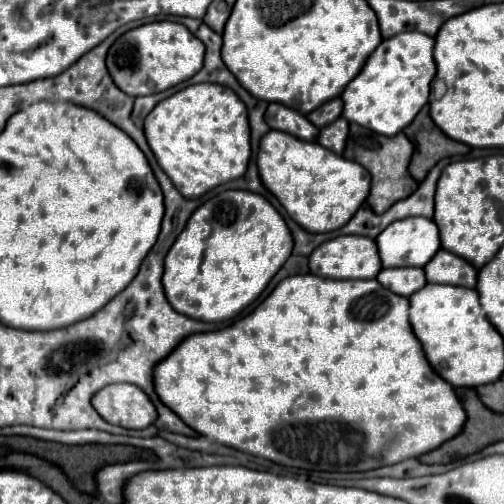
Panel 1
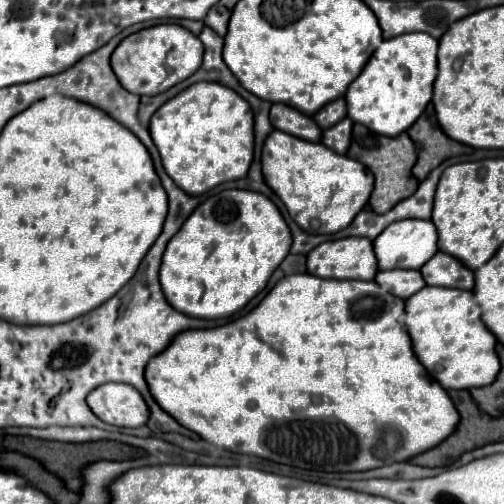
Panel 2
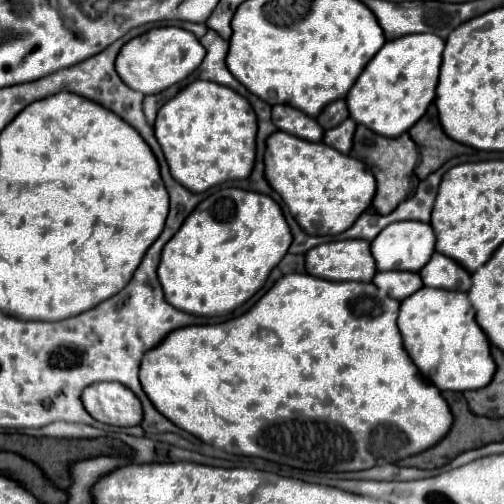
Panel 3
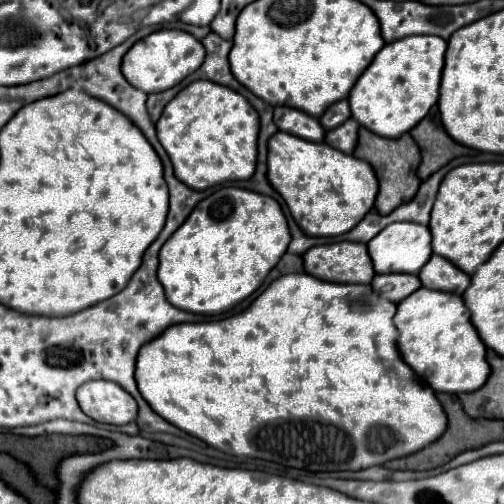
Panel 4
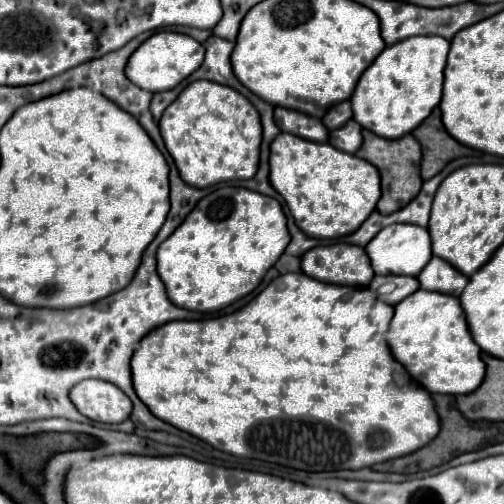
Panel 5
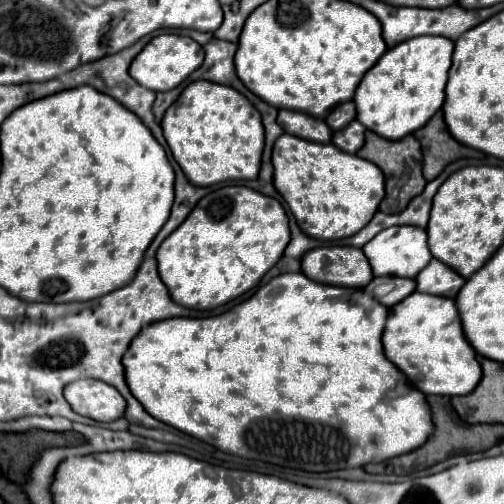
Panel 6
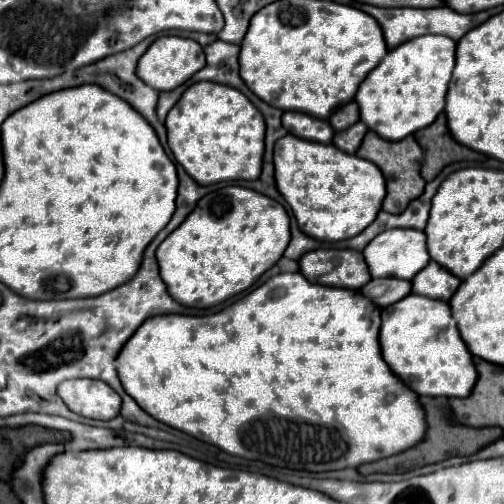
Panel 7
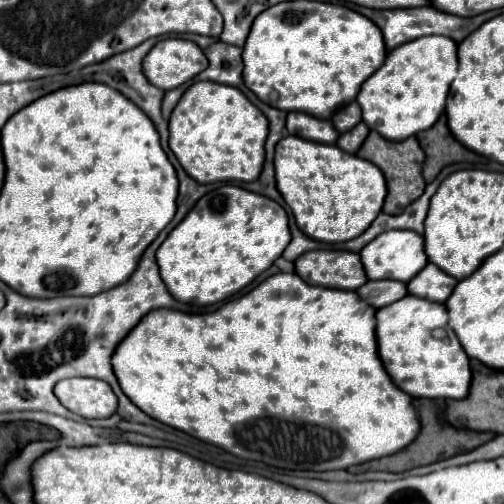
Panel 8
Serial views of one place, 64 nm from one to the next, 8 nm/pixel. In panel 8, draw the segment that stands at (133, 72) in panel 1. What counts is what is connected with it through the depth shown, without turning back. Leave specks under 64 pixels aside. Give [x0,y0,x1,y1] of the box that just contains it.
[144,38,206,90]

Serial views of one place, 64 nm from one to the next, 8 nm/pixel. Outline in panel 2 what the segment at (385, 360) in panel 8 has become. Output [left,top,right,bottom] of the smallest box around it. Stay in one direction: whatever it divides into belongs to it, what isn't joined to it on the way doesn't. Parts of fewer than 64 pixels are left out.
[402,286,500,390]

